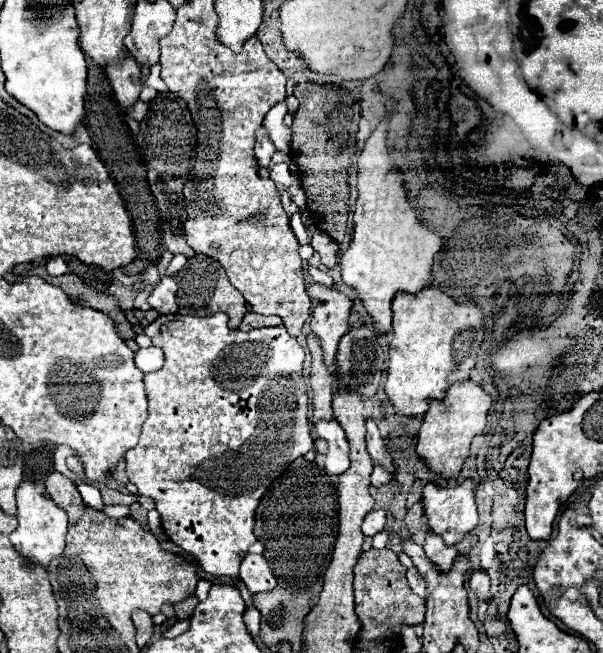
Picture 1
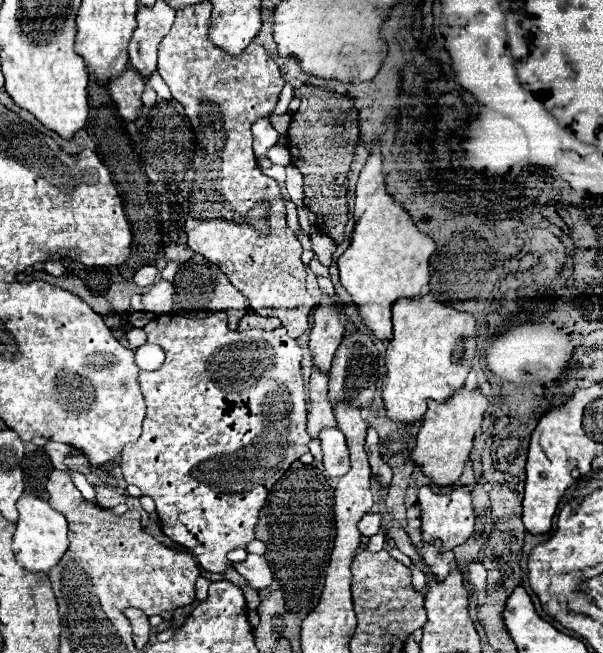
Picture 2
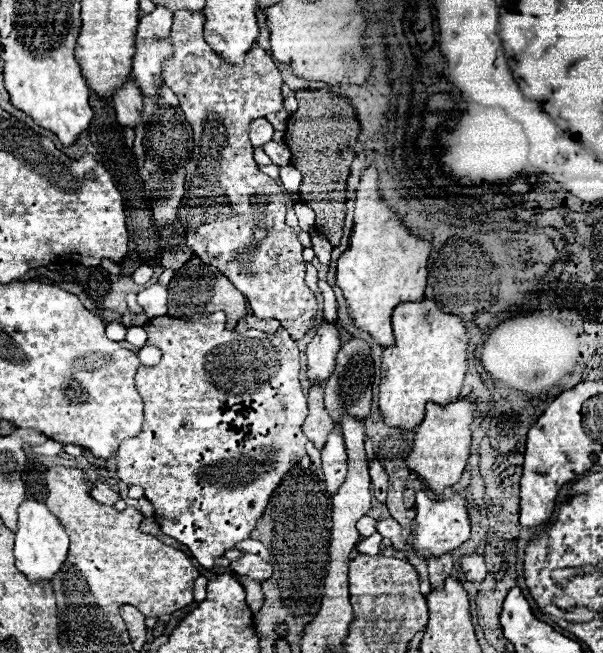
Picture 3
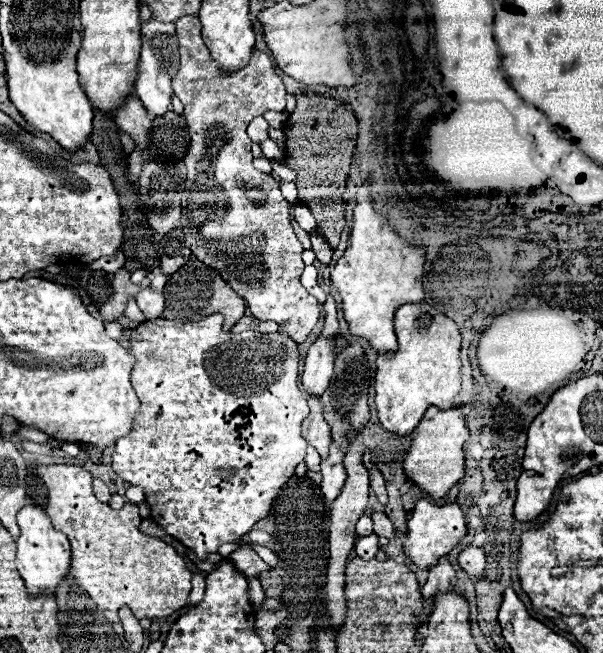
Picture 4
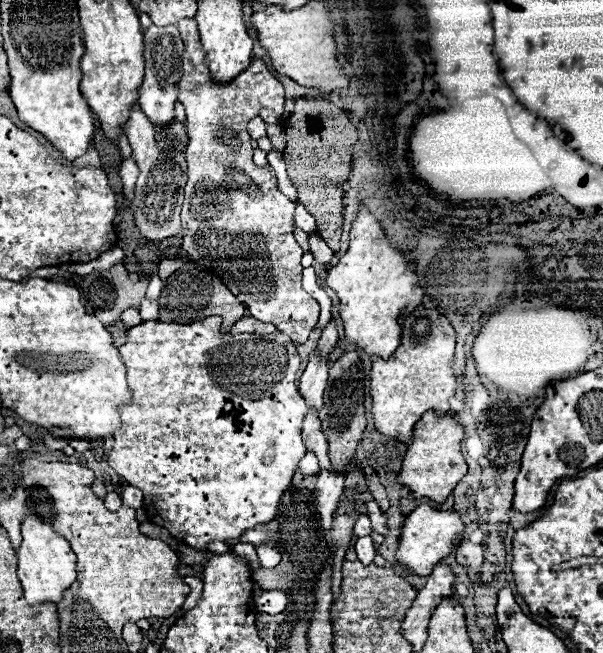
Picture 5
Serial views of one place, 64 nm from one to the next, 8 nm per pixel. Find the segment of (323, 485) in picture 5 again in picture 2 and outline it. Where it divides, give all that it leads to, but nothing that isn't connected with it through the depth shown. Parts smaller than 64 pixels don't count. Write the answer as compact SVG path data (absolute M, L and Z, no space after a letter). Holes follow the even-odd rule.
M326 428L320 432L322 440L322 454L324 454L324 468L330 480L344 476L350 468L348 462L348 446L346 438L338 428Z

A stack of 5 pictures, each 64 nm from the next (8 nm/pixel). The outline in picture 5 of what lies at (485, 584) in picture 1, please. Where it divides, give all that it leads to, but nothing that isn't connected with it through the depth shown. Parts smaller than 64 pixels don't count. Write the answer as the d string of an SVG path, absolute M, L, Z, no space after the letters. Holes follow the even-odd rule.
M462 538L460 544L458 544L458 548L456 548L456 560L462 566L466 566L466 568L480 568L482 560L484 560L482 546L474 544L474 542L466 540L466 538Z

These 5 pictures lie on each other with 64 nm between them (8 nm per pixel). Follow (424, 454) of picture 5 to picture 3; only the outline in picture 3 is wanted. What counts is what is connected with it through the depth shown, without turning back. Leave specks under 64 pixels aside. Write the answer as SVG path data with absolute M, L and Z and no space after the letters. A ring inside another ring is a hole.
M460 398L448 406L436 406L434 402L426 404L426 416L414 430L414 446L406 458L406 466L416 472L434 494L442 494L460 480L470 452L470 424L474 418L476 402L468 398Z

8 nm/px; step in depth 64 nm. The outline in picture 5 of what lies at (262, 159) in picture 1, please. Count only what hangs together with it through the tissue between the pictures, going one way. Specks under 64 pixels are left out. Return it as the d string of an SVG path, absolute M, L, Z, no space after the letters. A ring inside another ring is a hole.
M256 116L254 120L250 120L250 122L248 122L248 132L250 132L250 134L254 132L254 140L266 136L266 124L264 124L264 120L262 120L260 116Z

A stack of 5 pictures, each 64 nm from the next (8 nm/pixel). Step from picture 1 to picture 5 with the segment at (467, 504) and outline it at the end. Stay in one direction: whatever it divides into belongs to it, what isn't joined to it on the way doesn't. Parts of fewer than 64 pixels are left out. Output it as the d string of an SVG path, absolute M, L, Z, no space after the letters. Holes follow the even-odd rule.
M422 504L412 514L408 514L404 520L398 550L396 550L396 562L410 574L428 576L432 574L432 568L452 552L454 540L460 536L462 530L464 530L464 524L460 522L458 512L434 510L428 504Z

